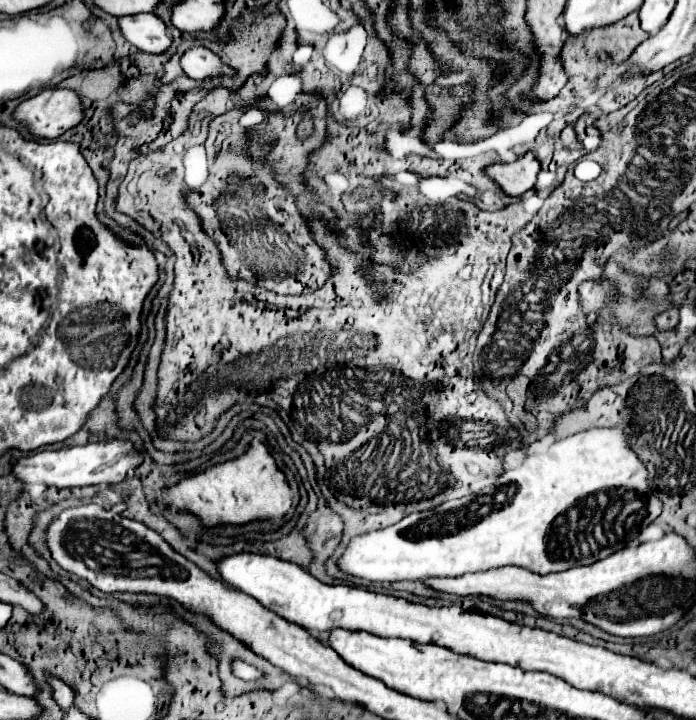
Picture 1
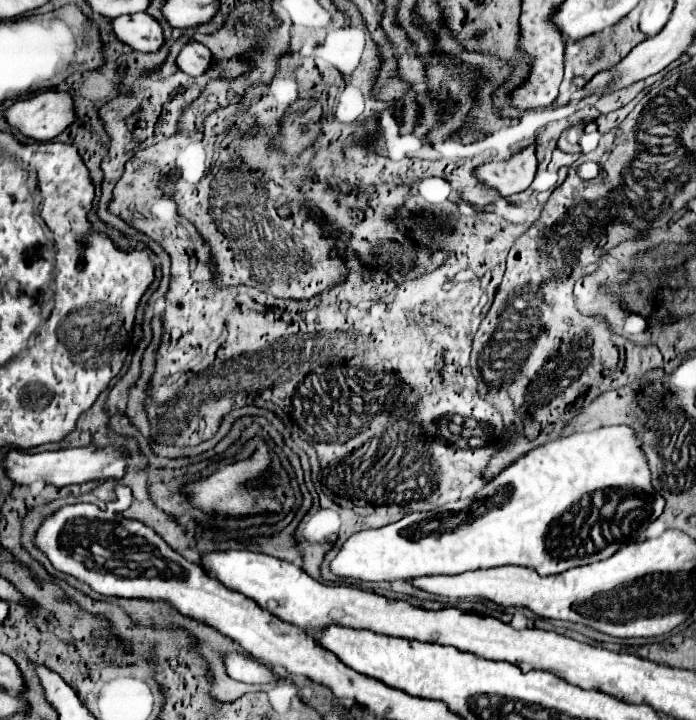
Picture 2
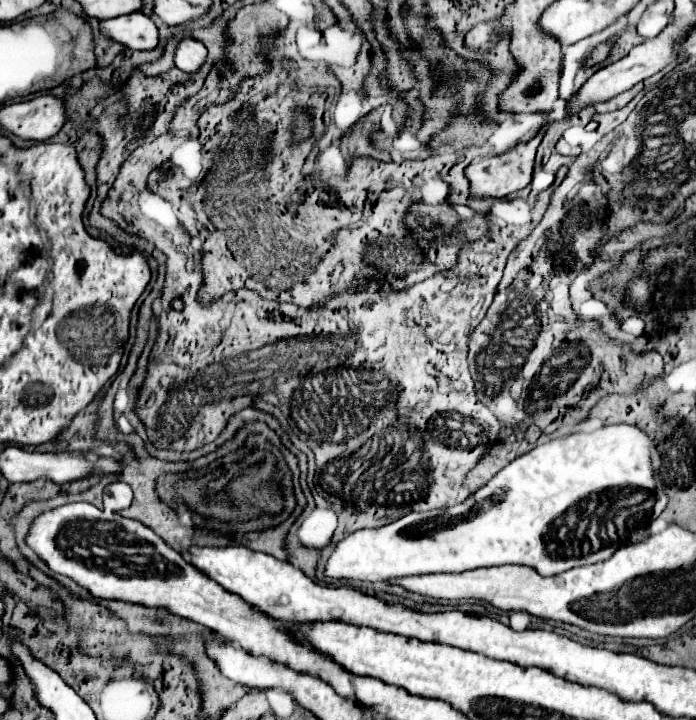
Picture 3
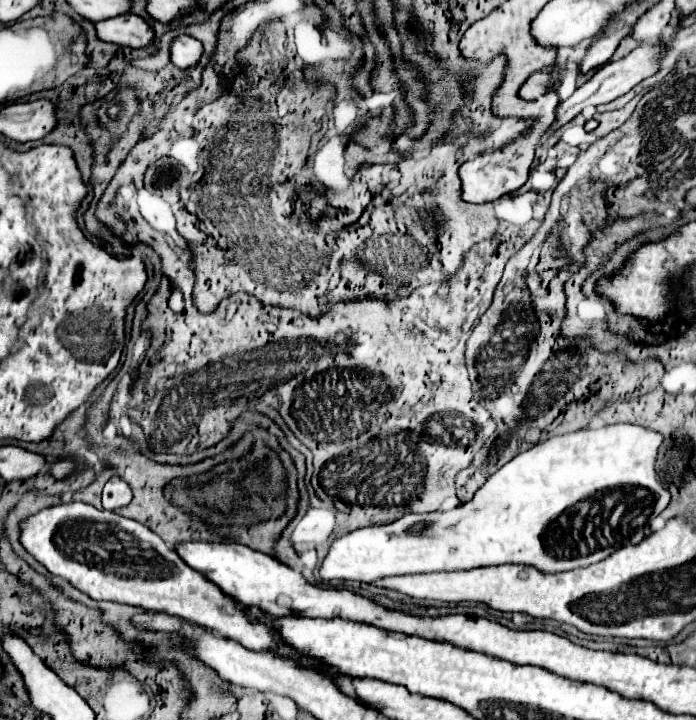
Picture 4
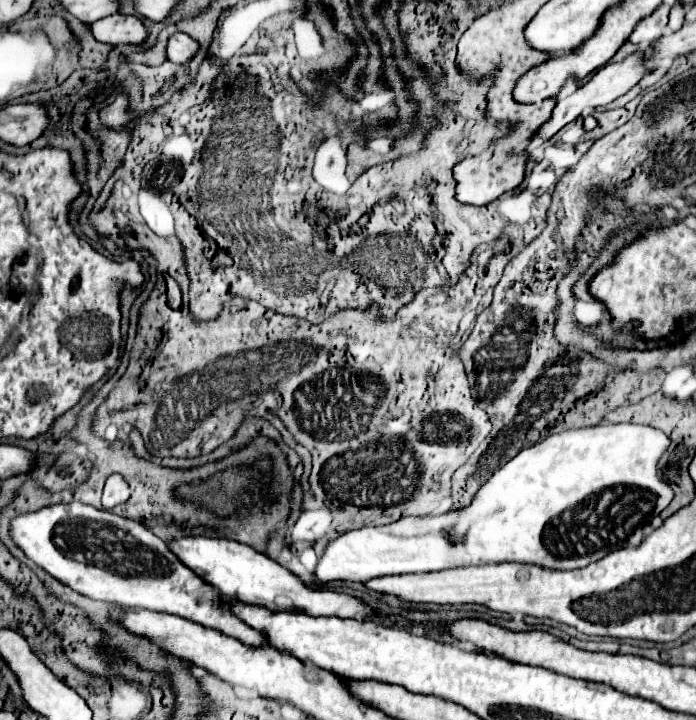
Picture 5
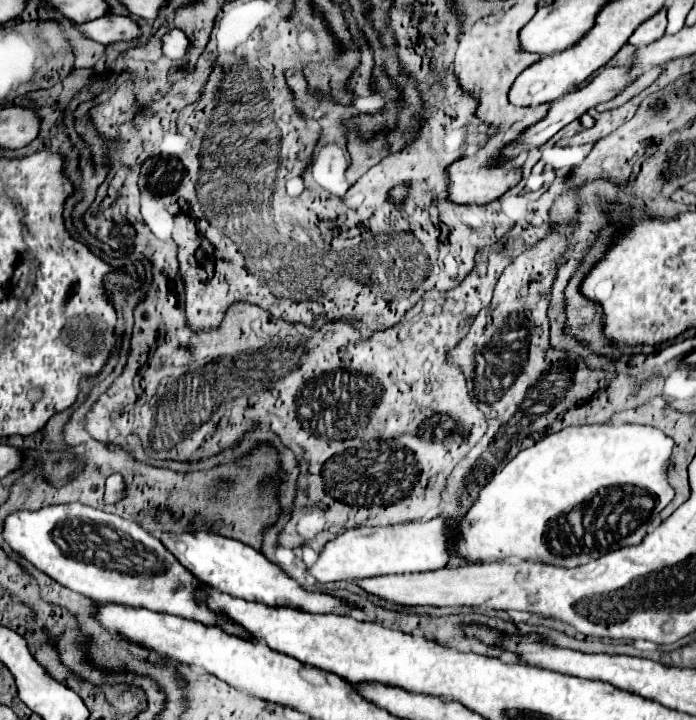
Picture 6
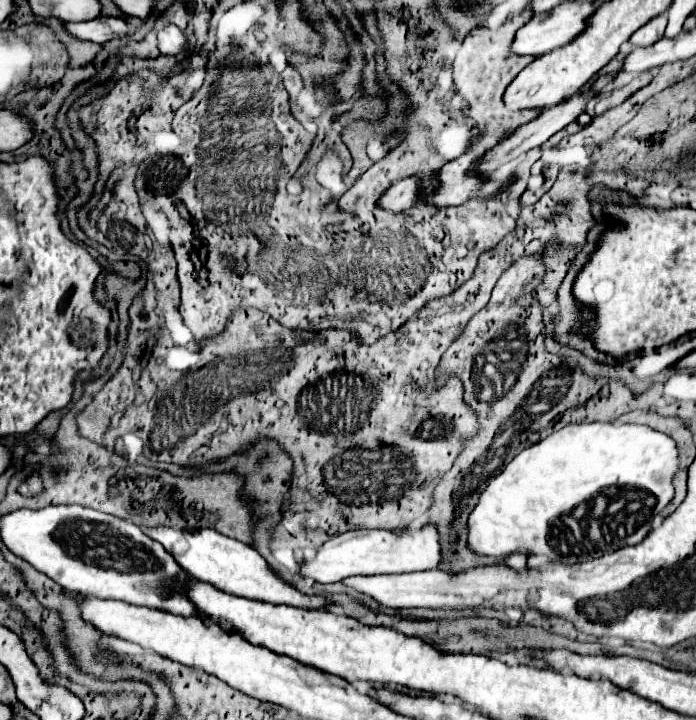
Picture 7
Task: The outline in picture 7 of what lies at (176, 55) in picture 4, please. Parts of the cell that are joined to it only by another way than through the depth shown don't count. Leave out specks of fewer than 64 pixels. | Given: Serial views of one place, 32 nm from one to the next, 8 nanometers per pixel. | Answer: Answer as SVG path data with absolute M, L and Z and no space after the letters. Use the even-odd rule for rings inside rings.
M166 24L166 26L158 32L158 50L160 50L162 54L178 54L182 44L184 44L184 34L180 32L178 26Z

